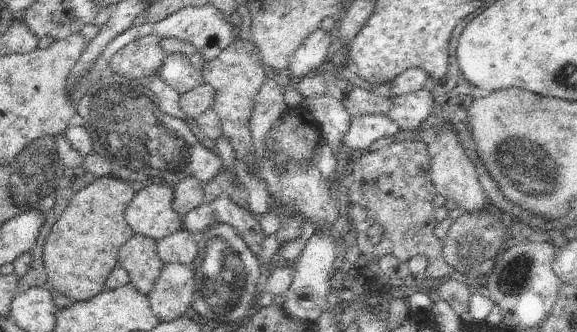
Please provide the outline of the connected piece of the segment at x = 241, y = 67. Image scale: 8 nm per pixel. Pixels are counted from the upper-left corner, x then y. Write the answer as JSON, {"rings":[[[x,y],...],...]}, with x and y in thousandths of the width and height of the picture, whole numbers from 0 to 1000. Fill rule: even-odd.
{"rings":[[[414,114],[411,123],[399,130],[399,139],[393,139],[371,181],[352,199],[348,220],[354,247],[373,265],[369,328],[383,361],[385,398],[404,440],[409,476],[423,479],[438,512],[438,521],[447,524],[447,506],[440,506],[432,355],[445,283],[463,232],[444,130]]]}

